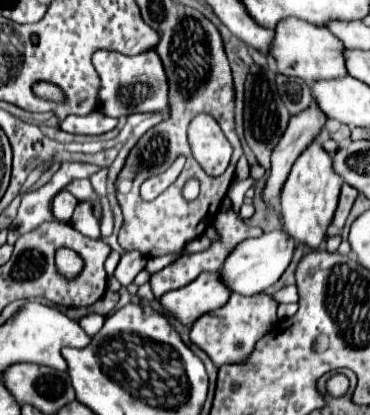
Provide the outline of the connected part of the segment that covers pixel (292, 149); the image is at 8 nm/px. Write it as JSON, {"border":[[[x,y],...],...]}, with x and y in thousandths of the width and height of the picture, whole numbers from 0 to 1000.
{"border":[[[851,248],[808,277],[786,282],[770,320],[759,325],[732,373],[732,412],[705,465],[722,494],[732,494],[732,484],[754,475],[765,441],[786,412],[786,398],[797,393],[797,378],[808,378],[808,369],[841,345],[841,330],[862,330],[873,296],[878,277],[862,272],[862,258]]]}

